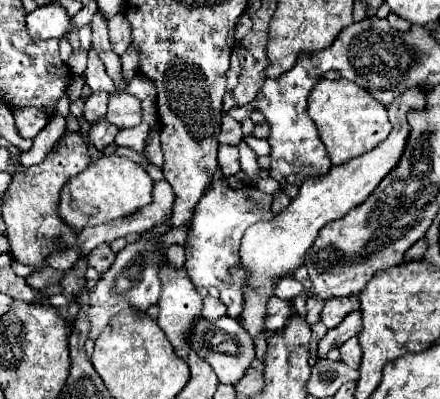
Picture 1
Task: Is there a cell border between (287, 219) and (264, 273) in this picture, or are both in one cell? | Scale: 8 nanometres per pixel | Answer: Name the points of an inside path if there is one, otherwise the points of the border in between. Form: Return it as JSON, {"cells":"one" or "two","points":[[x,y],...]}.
{"cells":"one","points":[[287,235]]}

